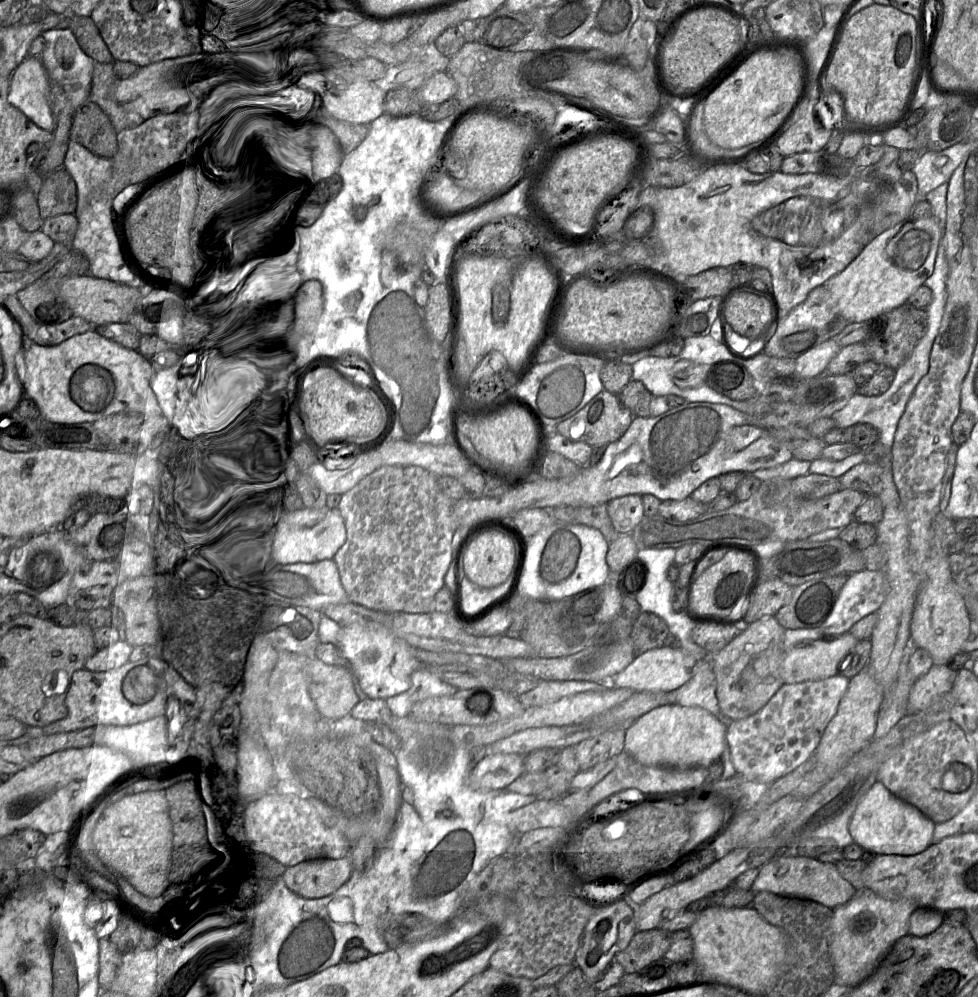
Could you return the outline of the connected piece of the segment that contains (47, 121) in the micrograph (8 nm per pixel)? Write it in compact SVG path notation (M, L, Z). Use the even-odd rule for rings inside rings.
M26 57L10 76L8 101L37 126L54 131L49 105L50 79L38 57Z

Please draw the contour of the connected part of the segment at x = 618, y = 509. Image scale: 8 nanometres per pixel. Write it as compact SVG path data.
M637 494L615 498L606 506L613 528L618 534L631 533L644 518L642 498Z

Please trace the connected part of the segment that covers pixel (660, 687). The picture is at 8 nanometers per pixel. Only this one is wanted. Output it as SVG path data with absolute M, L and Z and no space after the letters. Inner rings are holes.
M662 646L637 654L622 672L610 680L610 683L615 687L630 688L635 692L668 693L680 688L690 680L696 664L696 658L682 649Z

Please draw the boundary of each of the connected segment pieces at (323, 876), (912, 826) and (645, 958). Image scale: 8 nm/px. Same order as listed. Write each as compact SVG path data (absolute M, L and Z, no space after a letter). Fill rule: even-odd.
M350 857L317 859L287 867L282 879L294 894L316 899L334 893L349 880L352 873Z
M874 783L864 794L849 822L855 844L875 855L915 855L932 843L935 823L916 807L894 796L882 783Z
M662 928L637 931L626 949L615 956L625 973L631 974L664 958L671 945L671 934Z

